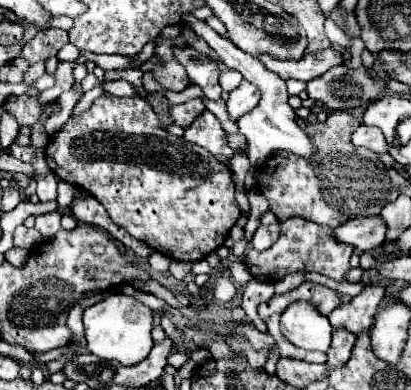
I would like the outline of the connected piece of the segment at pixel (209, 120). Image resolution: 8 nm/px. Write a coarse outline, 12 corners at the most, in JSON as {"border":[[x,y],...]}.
{"border":[[209,110],[185,128],[187,142],[223,164],[233,156],[227,132]]}

